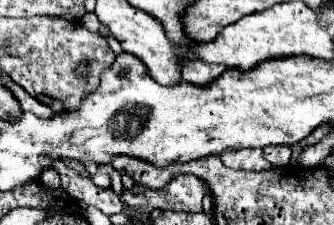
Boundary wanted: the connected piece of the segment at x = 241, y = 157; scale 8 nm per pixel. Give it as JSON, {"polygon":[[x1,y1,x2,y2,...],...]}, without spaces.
{"polygon":[[242,149,242,151,226,151,220,157,232,169,246,169,246,171,264,171,272,165,264,159,262,149]]}

